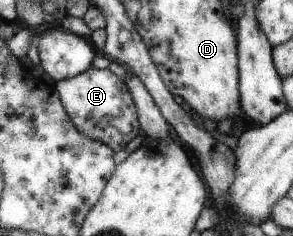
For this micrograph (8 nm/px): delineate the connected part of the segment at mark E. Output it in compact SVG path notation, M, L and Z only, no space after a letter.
M89 67L82 73L53 83L72 122L89 138L99 139L113 150L125 149L139 134L137 107L127 83L109 69Z

